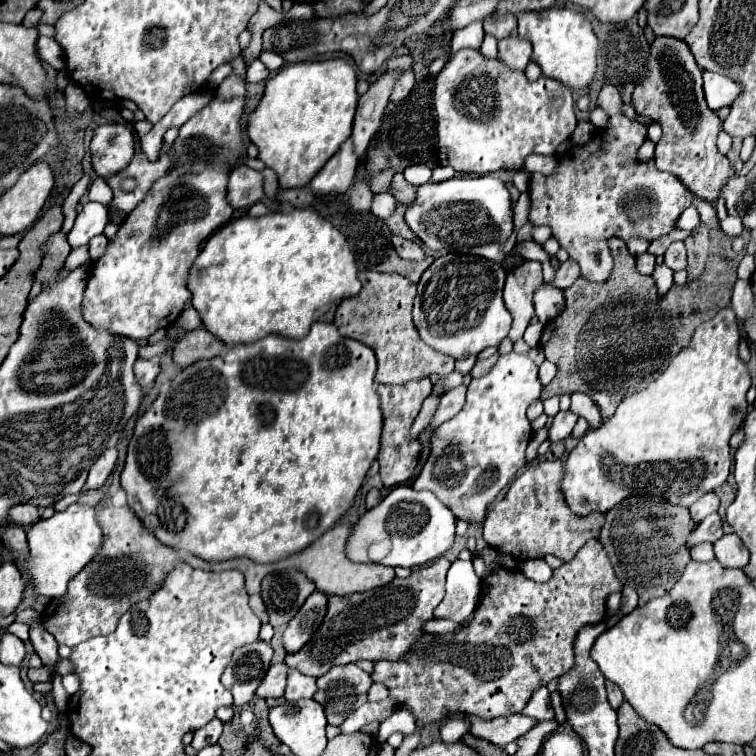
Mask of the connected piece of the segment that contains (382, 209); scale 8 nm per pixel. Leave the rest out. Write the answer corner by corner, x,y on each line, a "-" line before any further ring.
377,193
371,205
371,213
379,219
387,219
395,213
395,207
397,207
397,199
393,195
385,197
385,193

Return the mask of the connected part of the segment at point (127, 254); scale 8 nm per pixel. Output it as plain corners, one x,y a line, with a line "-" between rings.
215,95
207,107
197,111
179,129
179,135
173,143
173,167
167,175
159,177
153,183
145,199
119,225
117,237
109,241
105,255
97,259
95,267
91,267
89,271
89,281
83,299
83,317
91,325
111,331
113,335
123,335
139,341
151,337
161,327
171,327
177,321
177,317
185,309
185,303
191,299
187,279
203,243
211,237
211,233
225,227
233,215
231,205
225,201
225,193
229,173
239,163
243,153
241,117
247,101
247,97
223,99

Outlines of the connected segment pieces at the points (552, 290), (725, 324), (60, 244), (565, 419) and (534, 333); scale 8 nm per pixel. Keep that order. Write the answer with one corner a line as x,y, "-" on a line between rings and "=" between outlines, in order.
541,283
541,287
537,287
537,291
533,295
533,303
535,303
535,313
537,313
539,321
545,325
547,321
555,319
563,311
563,307
565,307
563,291
549,283
=
721,309
711,321
695,329
689,345
675,355
663,375
647,389
623,399
611,419
579,439
565,463
565,479
561,481
563,495
573,513
607,513
631,495
655,495
667,499
671,505
691,507
701,495
715,491
715,487
727,481
731,467
729,439
745,421
745,393
751,387
749,367
739,357
739,339
741,329
733,309
=
61,231
55,233
55,235
51,237
51,241
45,245
45,257
43,257
41,267
39,267
37,273
35,273
35,279
43,281
43,283
45,283
45,281
51,283
51,281
59,275
59,269
61,269
61,265
65,263
69,251
71,251
71,247
69,247
69,243
67,243
67,237
65,237
=
559,411
555,415
555,419
553,419
551,429
549,429
549,439
551,441
561,441
561,439
569,437
571,431
573,431
573,427
575,427
575,423
577,423
575,413
571,413
571,411
=
533,321
533,323
529,323
529,327
527,327
527,331
525,331
525,343
529,345
529,347
537,347
539,345
539,337
541,337
541,331
543,331
543,325
539,323
539,321

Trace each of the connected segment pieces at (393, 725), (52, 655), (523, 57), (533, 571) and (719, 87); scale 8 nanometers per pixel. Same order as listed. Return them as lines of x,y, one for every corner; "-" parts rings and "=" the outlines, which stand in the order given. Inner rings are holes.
401,707
401,709
397,709
387,721
381,723
381,729
379,729
381,741
385,741
385,739
387,739
391,733
395,733
395,731
401,731
403,735
409,735
409,733
415,731
415,715
413,715
411,709
=
41,617
31,625
29,641
35,647
35,653
41,657
43,665
53,669
53,665
59,659
59,655
57,655
57,641
53,639
53,635
47,633
47,629
43,627
43,619
=
515,33
499,41
499,59
515,71
523,71
527,67
531,53
533,53
531,43
=
533,559
533,561
523,561
521,563
521,573
537,583
547,583
551,579
553,569
543,561
543,559
=
703,71
703,89
705,89
707,105
713,111
719,111
721,107
731,105
741,95
739,83
735,83
733,79
725,75
711,73
711,71

